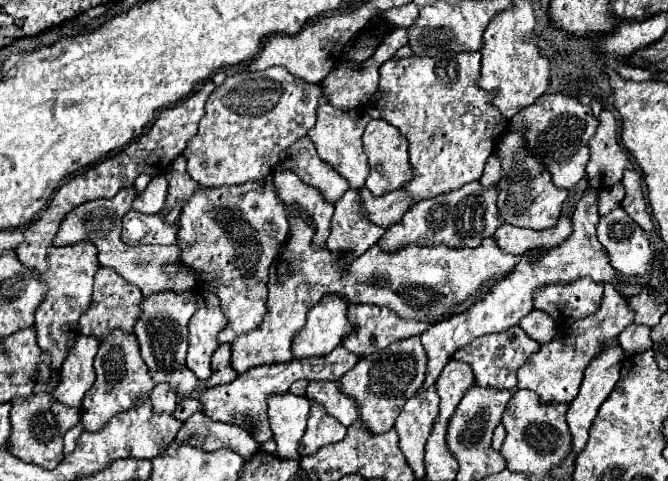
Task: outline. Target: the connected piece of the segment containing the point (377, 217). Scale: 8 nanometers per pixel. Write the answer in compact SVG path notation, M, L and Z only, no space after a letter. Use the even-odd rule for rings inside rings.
M363 187L359 191L359 201L361 201L363 215L371 223L375 223L383 229L389 229L393 223L397 223L403 217L403 213L409 209L409 205L413 207L413 201L409 201L409 195L401 189L375 197L375 195L371 195L369 189Z

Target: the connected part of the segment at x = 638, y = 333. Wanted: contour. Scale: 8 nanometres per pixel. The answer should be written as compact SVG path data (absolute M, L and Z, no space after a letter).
M627 325L625 331L619 333L617 337L619 347L625 351L625 355L633 355L633 353L641 353L651 349L651 337L649 337L649 327L641 327L641 325Z

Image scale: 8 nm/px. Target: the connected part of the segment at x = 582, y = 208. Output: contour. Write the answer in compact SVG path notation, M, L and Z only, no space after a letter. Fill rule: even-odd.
M589 189L589 193L585 193L577 203L577 209L573 215L573 233L565 243L561 243L561 247L541 251L545 255L545 259L541 259L541 263L537 263L533 267L529 267L529 263L521 263L517 273L509 275L509 279L505 279L505 283L497 283L497 287L493 287L493 291L489 291L479 303L471 305L467 311L463 311L459 315L445 319L445 323L435 323L421 335L421 343L427 351L427 373L425 373L425 383L423 383L421 391L425 391L427 387L431 387L437 381L441 369L447 365L447 361L453 357L455 351L459 351L461 347L471 343L475 337L481 337L485 333L501 333L501 331L509 329L511 325L517 325L525 315L529 315L535 309L533 293L545 285L553 285L553 283L569 285L577 279L591 277L593 281L597 281L601 285L613 283L625 297L639 295L643 291L643 287L649 287L649 285L625 281L615 273L615 269L609 261L609 255L605 253L605 249L601 247L601 243L595 235L595 227L599 225L599 219L601 219L597 203L599 203L599 191Z

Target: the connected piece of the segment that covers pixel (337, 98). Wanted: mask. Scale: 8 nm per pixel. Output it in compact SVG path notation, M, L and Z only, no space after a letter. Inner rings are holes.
M393 29L393 31L383 39L383 43L375 49L375 53L371 55L371 59L363 61L359 67L353 67L353 63L349 63L349 61L339 61L339 63L331 69L331 73L321 81L321 87L323 87L323 91L325 91L327 101L329 101L333 107L339 107L339 109L345 109L345 111L365 105L365 103L373 97L373 93L377 91L377 85L379 85L379 67L381 67L387 59L391 59L391 55L393 55L399 47L403 47L403 45L407 45L405 29Z

